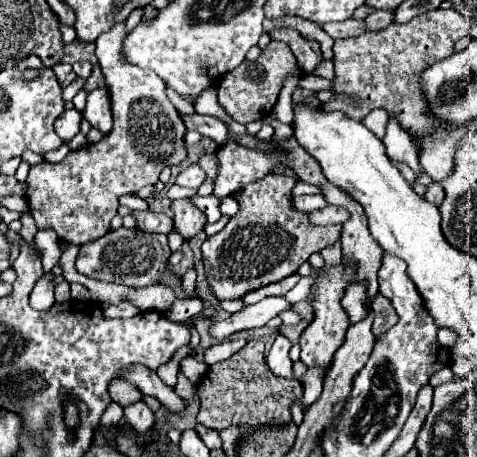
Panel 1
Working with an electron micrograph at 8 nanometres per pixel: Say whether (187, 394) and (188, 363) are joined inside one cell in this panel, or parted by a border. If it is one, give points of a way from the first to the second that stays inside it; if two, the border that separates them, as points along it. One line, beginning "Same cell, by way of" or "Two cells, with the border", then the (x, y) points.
Two cells, with the border (180, 369), (192, 383), (195, 383), (197, 385)

